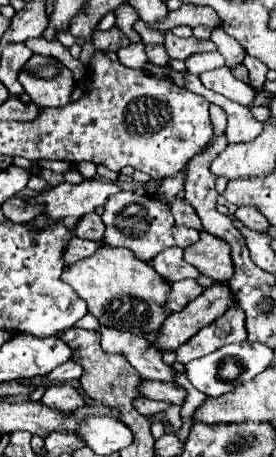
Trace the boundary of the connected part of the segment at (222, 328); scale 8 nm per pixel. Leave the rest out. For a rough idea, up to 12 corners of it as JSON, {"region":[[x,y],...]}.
{"region":[[231,307],[175,353],[187,365],[227,343],[245,341],[245,313]]}

